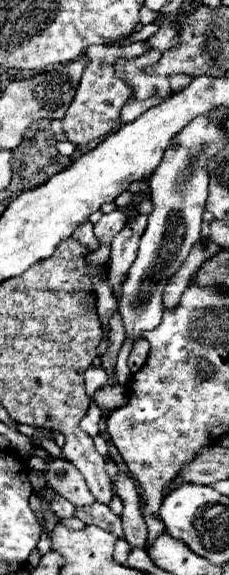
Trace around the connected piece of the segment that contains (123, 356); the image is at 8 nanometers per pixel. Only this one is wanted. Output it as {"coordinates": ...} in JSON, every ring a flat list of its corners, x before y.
{"coordinates":[[126,338,117,357,115,377,117,377,117,381,121,385,127,385,127,383,132,379,132,373,127,364,127,359,132,349,132,345,133,342,131,339]]}

